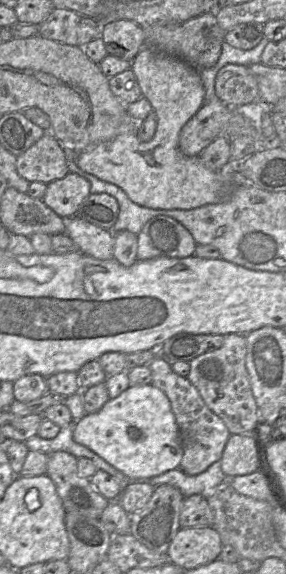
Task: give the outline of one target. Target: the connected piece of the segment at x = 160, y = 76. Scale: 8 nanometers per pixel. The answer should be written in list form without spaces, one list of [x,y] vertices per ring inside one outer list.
[[[144,46],[140,52],[137,54],[137,56],[132,60],[132,65],[131,68],[137,78],[137,81],[139,83],[140,89],[142,91],[142,96],[145,97],[152,105],[153,111],[156,114],[157,118],[157,128],[156,132],[154,134],[154,137],[150,141],[141,141],[137,134],[135,132],[127,132],[118,135],[115,137],[113,140],[105,143],[98,144],[96,146],[93,146],[91,148],[88,148],[86,150],[79,151],[76,157],[76,164],[77,166],[91,174],[94,175],[95,177],[107,181],[110,183],[113,183],[123,189],[128,197],[135,202],[138,205],[152,208],[152,209],[184,209],[184,210],[189,210],[193,208],[198,208],[200,206],[206,205],[206,204],[211,204],[211,203],[220,203],[224,200],[227,200],[230,195],[232,194],[235,186],[239,183],[241,183],[243,180],[240,177],[240,175],[237,172],[234,172],[233,170],[233,165],[228,167],[226,170],[221,170],[221,171],[214,171],[209,168],[207,168],[204,163],[201,161],[199,156],[195,157],[188,157],[184,155],[180,148],[179,148],[179,134],[182,129],[182,127],[185,125],[185,123],[193,116],[196,114],[196,112],[202,107],[202,105],[205,103],[205,88],[200,76],[200,72],[186,63],[185,61],[176,58],[174,56],[165,54],[163,52],[154,50],[152,48]]]

